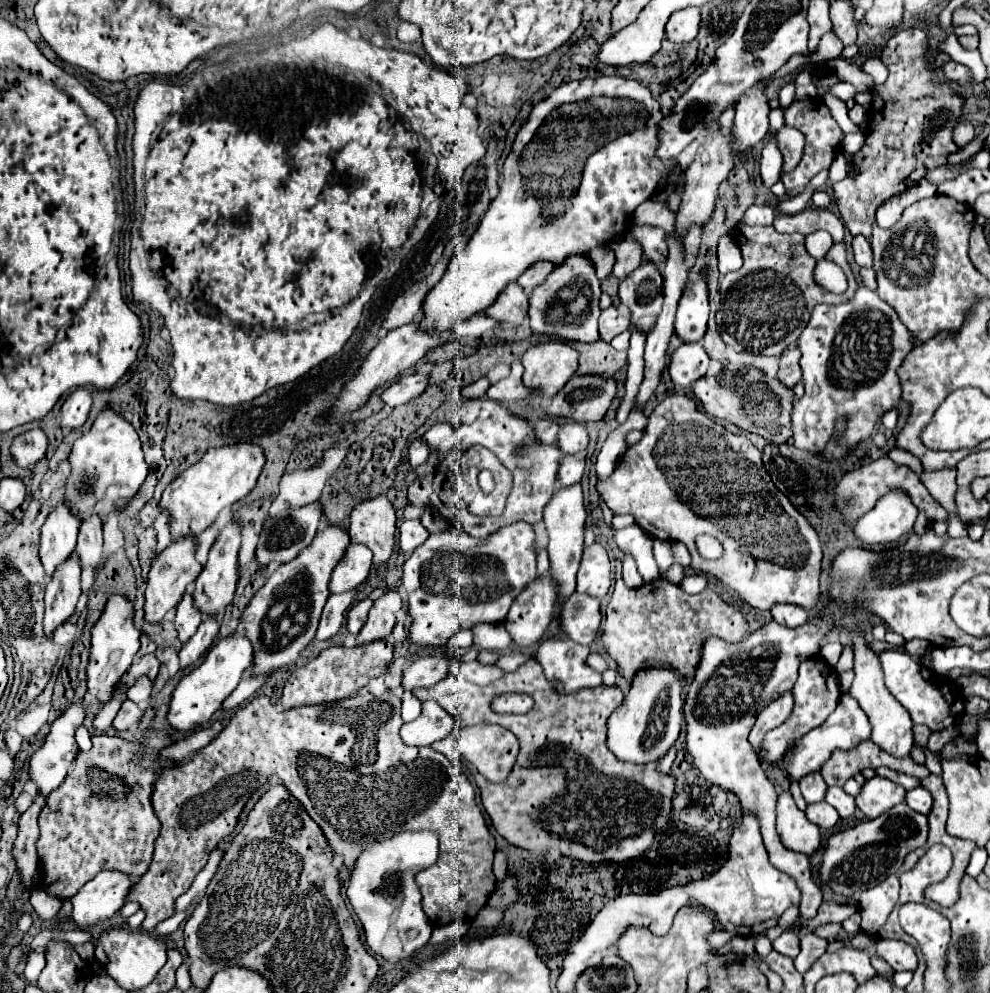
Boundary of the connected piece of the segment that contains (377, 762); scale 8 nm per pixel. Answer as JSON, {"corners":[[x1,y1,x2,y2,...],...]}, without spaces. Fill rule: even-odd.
{"corners":[[385,691,379,697,367,693,337,703,299,707,293,711,277,711,269,697,255,697,251,703,247,703,247,707,235,711,217,739,199,749,181,767,165,769,155,783,153,809,163,827,155,841,149,871,141,875,127,895,127,901,139,903,145,911,145,921,141,927,153,933,159,921,173,915,175,899,189,891,195,875,207,865,209,853,217,847,217,843,233,833,237,817,251,793,277,779,303,803,311,819,321,827,333,853,343,855,343,863,349,873,353,871,363,849,373,841,387,839,399,831,435,831,441,839,441,855,425,873,421,871,415,875,423,895,423,911,433,925,473,921,495,889,495,877,491,873,495,839,475,803,475,791,459,765,451,763,445,755,431,747,407,747,399,737,401,725,403,719,399,699,395,699,391,691]]}

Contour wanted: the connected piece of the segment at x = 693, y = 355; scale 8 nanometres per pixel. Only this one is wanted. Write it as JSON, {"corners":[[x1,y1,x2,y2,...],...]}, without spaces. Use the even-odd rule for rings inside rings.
{"corners":[[683,343,673,353,673,359,669,365,669,375,677,385,689,387,697,379,705,377,707,365,709,365,709,357,701,343]]}

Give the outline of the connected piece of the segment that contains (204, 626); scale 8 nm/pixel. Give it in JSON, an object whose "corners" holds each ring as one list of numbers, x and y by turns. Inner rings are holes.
{"corners":[[203,619,203,623,199,625,199,631,179,651,181,669,187,669,187,667,195,665,203,657,203,653,213,645,213,641,219,633,219,625,221,623,217,623,217,619]]}

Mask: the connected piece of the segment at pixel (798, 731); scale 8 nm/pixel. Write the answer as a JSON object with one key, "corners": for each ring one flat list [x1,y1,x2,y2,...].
{"corners":[[811,657,805,663,801,663,799,665,799,679,793,687,793,711,783,725,773,729,763,739,763,751,765,751,763,755,765,755,767,763,773,765,773,763,781,761,787,747,791,747,797,741,797,737,801,737,801,735,805,735,805,731,811,731,813,727,821,725,833,713,833,707,837,707,839,697,841,697,841,691,839,691,837,675,821,657]]}

